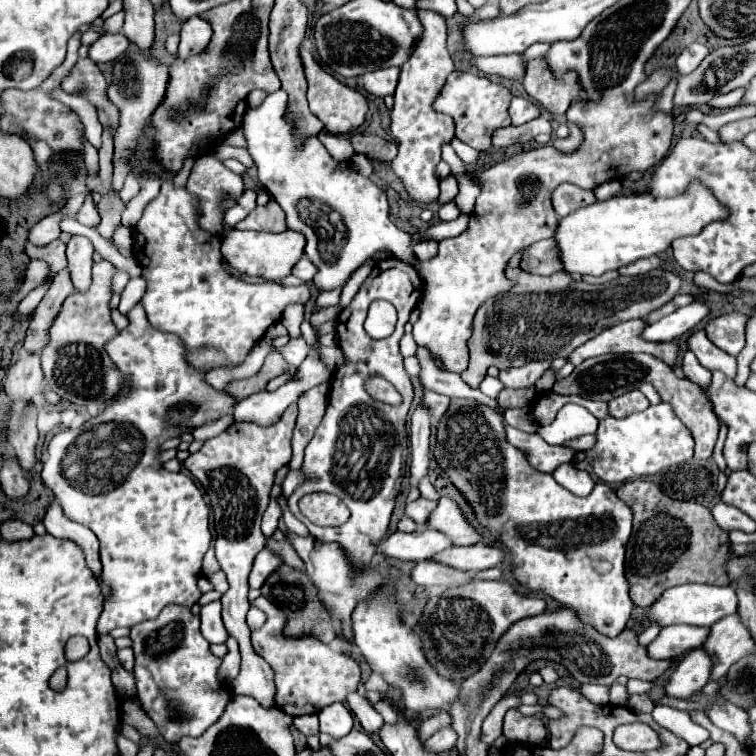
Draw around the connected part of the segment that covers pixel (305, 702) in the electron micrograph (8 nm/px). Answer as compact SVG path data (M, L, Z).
M263 596L255 598L251 604L267 614L265 626L259 628L257 632L253 632L251 640L253 640L255 652L275 670L275 678L277 678L275 706L279 710L283 710L289 716L319 712L321 708L325 708L329 704L345 702L347 694L357 690L361 670L353 658L329 648L323 642L317 642L315 638L305 638L305 642L285 638L283 636L285 614L281 610L277 610L277 606L273 606Z

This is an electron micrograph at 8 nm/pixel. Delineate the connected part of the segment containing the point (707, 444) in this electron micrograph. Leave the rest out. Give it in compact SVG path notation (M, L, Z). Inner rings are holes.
M603 354L597 358L589 358L583 364L579 364L569 378L557 380L553 384L553 390L559 394L579 394L579 396L587 396L593 400L609 402L629 390L639 388L639 384L645 382L647 378L659 390L663 402L669 402L675 414L679 416L679 420L683 420L683 424L691 430L695 441L694 458L699 458L699 460L711 458L715 442L717 442L717 434L719 434L719 420L715 416L709 396L705 394L705 390L701 390L691 380L677 378L673 370L665 366L665 362L661 362L659 358L651 354Z

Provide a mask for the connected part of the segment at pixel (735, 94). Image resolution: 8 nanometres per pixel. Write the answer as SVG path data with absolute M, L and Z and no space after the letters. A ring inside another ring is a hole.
M737 88L737 90L733 90L733 92L729 92L729 94L725 94L725 96L717 96L717 98L713 98L711 100L711 108L733 108L733 106L739 106L739 102L743 100L743 92L745 88Z

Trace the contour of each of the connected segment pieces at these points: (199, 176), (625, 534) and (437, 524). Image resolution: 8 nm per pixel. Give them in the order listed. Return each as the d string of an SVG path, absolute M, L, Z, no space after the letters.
M201 156L187 180L187 188L199 196L199 226L204 230L211 230L212 234L221 235L223 233L223 214L222 202L229 198L240 198L243 186L243 178L225 168L224 164L215 156Z
M451 400L447 414L437 426L437 444L433 454L445 474L471 502L479 526L501 536L501 542L511 554L513 576L519 584L531 592L541 592L557 600L565 608L573 608L581 620L593 624L595 630L601 630L605 636L617 636L625 628L633 608L629 582L625 578L625 550L631 536L633 514L609 486L597 482L593 494L587 498L571 494L559 486L551 474L533 470L521 450L507 442L499 410L469 400Z
M443 496L439 500L437 510L429 518L429 524L433 528L441 530L443 534L447 534L449 538L453 538L455 546L467 546L467 544L483 542L483 536L471 528L469 520L461 512L459 504L455 500L451 500L451 498Z

